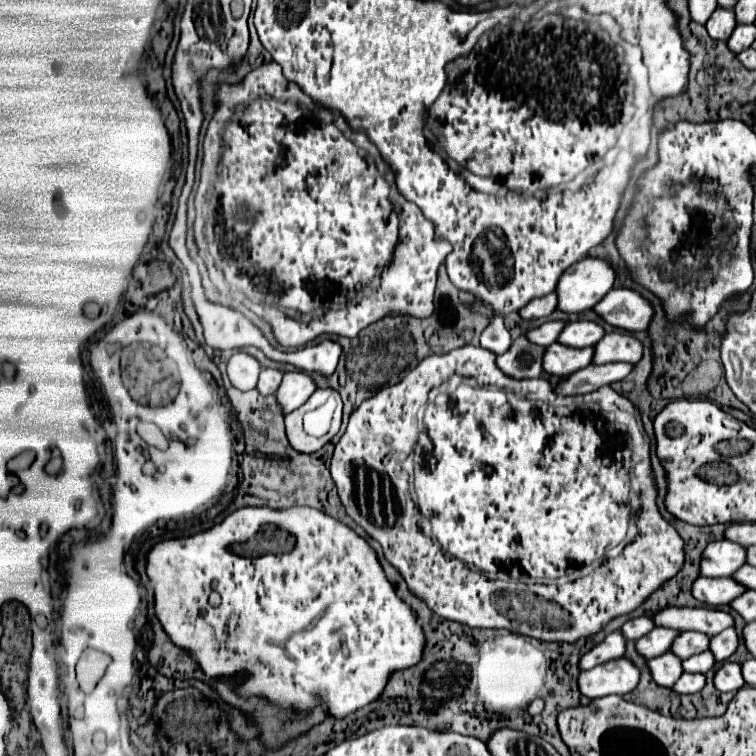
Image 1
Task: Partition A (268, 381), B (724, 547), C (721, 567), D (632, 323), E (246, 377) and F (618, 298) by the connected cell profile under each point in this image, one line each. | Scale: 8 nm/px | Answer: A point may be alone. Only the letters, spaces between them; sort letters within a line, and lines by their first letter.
A
B C
D F
E

